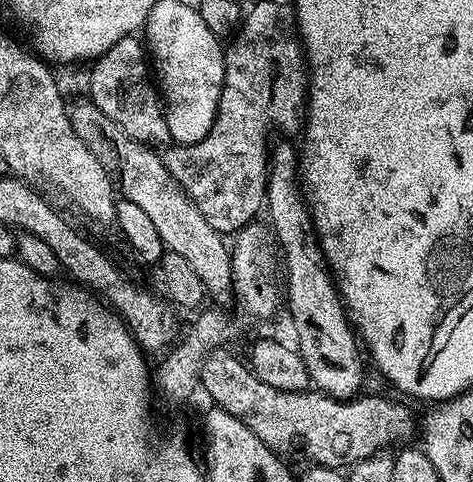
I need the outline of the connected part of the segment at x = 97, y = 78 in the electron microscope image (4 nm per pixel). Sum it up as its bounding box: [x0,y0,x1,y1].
[88,35,169,143]

